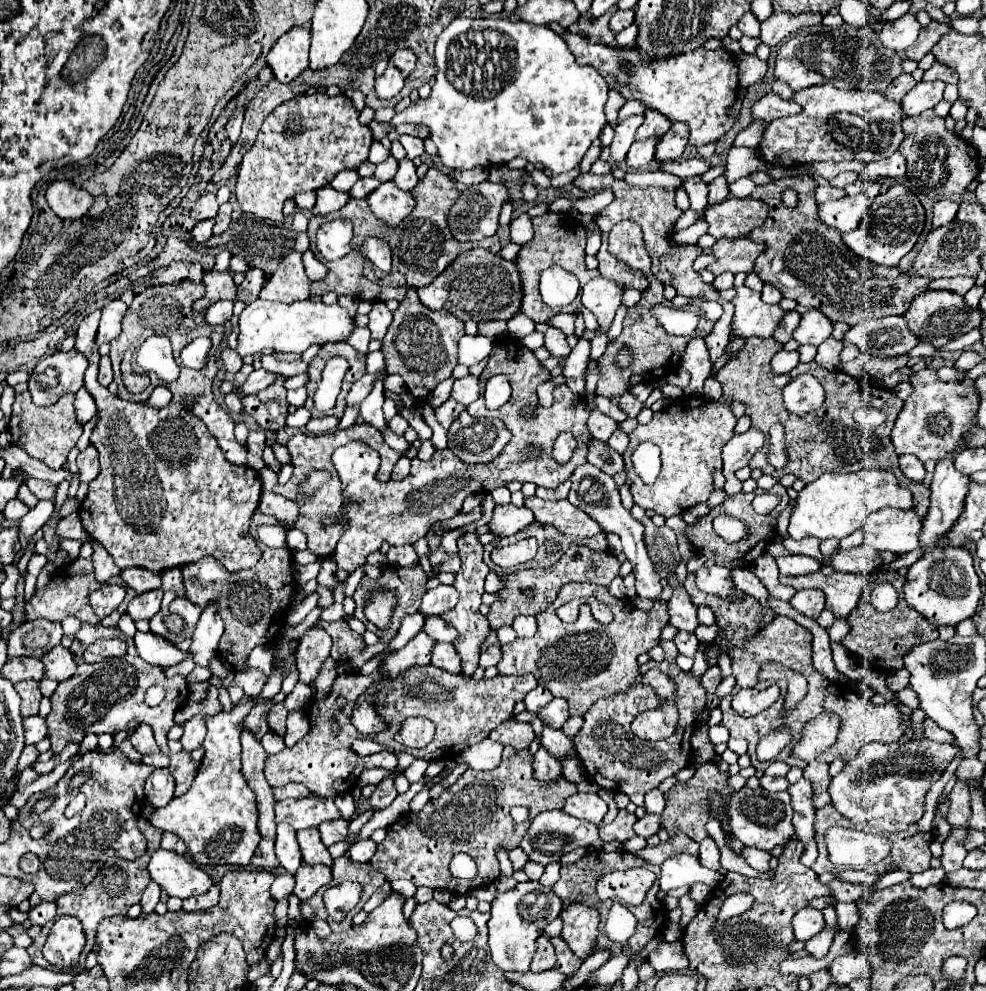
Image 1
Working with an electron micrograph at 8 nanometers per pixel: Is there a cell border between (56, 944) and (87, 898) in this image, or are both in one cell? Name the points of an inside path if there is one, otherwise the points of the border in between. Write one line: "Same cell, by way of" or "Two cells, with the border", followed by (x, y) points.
Two cells, with the border (55, 919), (57, 920), (62, 915), (71, 915), (81, 920), (87, 941), (79, 961)

